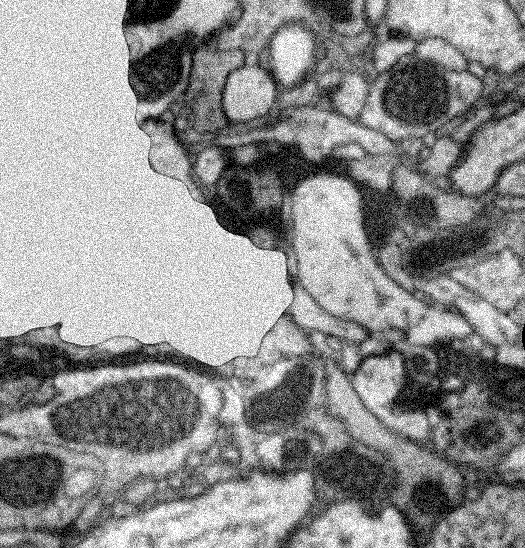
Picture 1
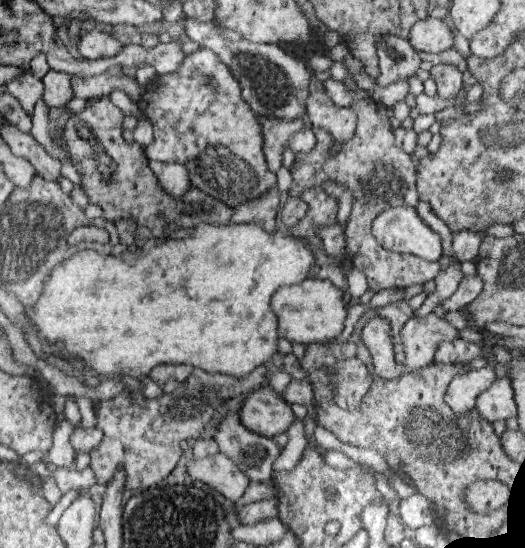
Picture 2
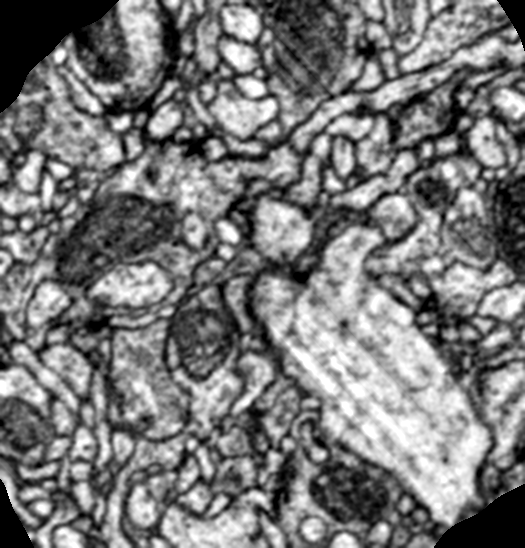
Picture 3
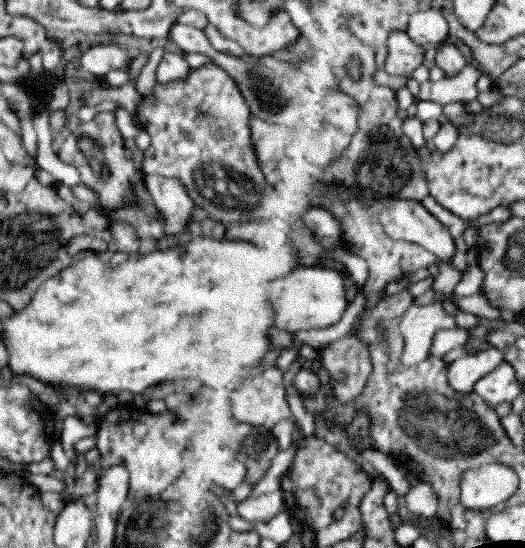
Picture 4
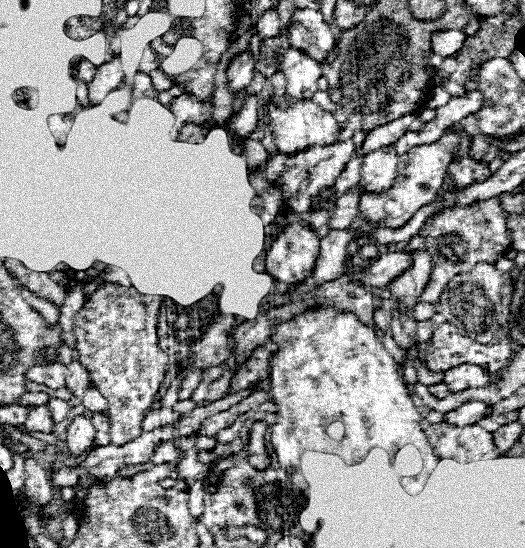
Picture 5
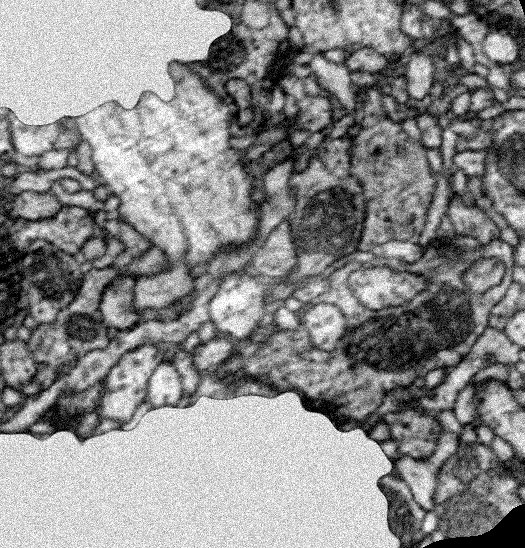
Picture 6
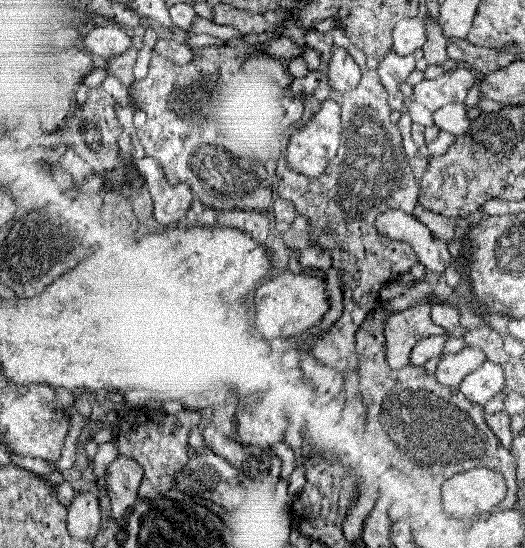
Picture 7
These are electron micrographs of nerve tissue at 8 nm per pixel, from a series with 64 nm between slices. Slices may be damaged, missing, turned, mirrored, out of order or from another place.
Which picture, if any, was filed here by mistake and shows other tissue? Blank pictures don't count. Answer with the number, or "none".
1

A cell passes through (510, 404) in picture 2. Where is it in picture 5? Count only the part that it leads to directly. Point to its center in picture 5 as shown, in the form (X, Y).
(308, 30)

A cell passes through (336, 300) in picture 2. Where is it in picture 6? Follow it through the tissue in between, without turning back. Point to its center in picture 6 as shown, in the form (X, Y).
(239, 306)

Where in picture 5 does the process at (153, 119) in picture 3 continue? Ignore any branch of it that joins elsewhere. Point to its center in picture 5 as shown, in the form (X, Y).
(240, 69)

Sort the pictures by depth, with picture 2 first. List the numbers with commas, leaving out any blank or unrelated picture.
2, 4, 7, 3, 6, 5

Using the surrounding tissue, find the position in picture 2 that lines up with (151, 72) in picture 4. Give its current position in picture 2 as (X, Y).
(154, 61)

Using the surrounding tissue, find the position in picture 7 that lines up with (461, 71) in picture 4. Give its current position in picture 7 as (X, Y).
(449, 74)

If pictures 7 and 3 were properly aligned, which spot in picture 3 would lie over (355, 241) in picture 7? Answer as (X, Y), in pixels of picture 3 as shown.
(189, 200)

